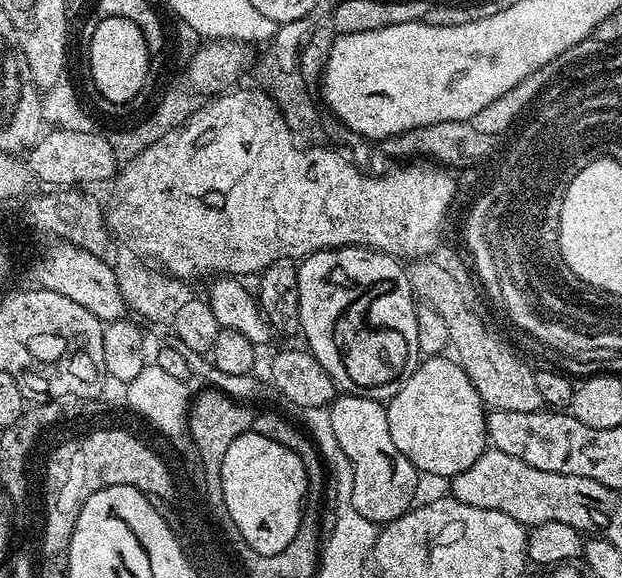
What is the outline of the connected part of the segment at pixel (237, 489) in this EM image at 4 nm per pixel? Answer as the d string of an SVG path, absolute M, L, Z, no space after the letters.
M253 431L243 432L229 442L229 450L225 450L225 460L221 462L221 490L224 492L225 506L241 537L258 554L281 554L281 550L293 542L293 534L297 534L305 511L308 487L301 458L293 450L281 446L281 442L273 442L273 438L265 438Z

